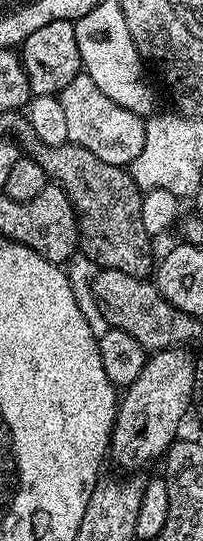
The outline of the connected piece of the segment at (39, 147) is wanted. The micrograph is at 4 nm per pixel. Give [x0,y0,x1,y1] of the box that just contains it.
[35,143,153,278]

